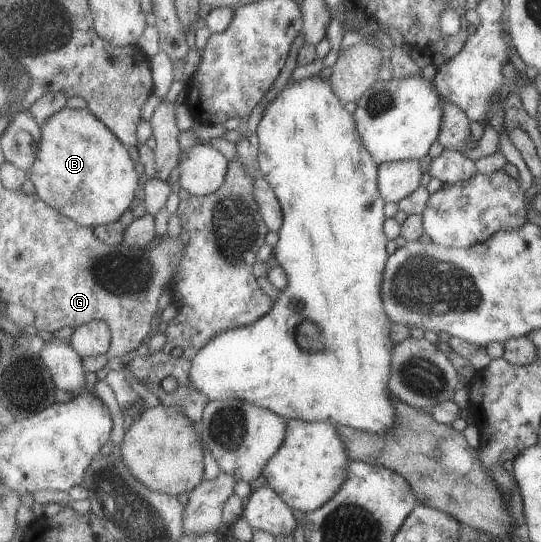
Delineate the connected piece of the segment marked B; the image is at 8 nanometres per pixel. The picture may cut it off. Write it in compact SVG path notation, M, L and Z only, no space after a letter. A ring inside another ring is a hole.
M87 107L84 109L62 109L58 114L52 115L44 125L41 125L42 129L42 142L40 145L40 151L38 157L36 157L36 163L32 167L32 173L30 174L30 180L33 183L36 194L42 197L43 201L54 207L59 213L76 221L79 225L84 225L84 227L100 227L100 225L109 225L110 223L118 222L118 219L126 213L126 211L131 211L138 201L138 196L140 196L139 190L143 187L145 182L143 177L138 177L136 173L135 164L132 163L132 153L128 151L128 147L124 145L123 141L115 135L100 119L98 119Z

